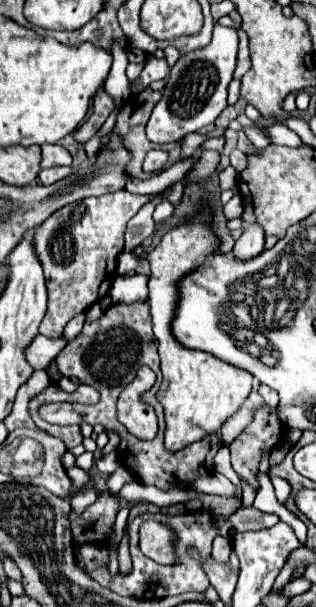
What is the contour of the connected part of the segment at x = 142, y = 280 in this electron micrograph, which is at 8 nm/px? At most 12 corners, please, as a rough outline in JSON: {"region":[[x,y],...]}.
{"region":[[146,275],[116,277],[112,303],[148,299]]}

